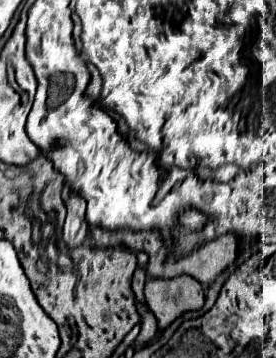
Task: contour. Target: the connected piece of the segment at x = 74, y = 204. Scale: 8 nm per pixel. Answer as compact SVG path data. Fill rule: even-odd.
M71 195L67 201L67 219L63 225L63 243L67 251L73 251L73 247L81 247L85 243L89 225L85 221L85 199L79 195Z

